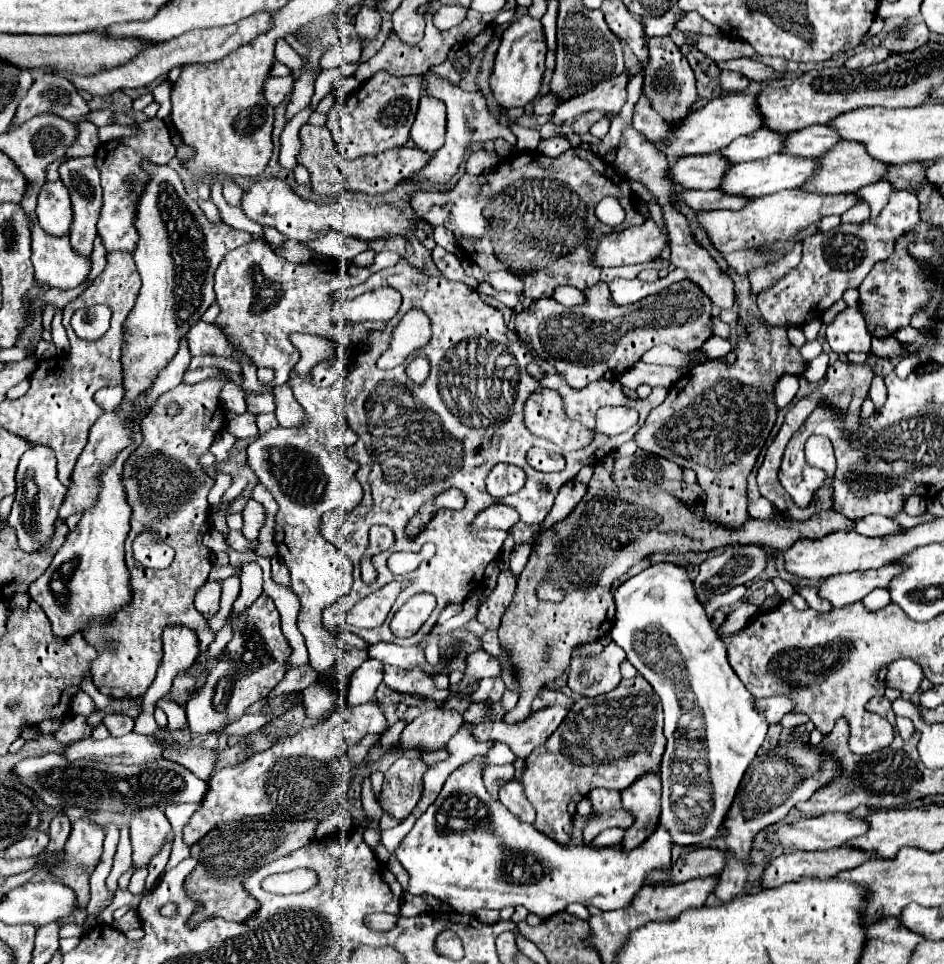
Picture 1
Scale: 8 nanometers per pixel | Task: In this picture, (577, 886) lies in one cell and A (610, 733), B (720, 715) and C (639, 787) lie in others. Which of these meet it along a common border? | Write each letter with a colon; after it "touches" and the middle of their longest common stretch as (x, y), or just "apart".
A: touches (549, 836)
B: touches (664, 828)
C: touches (638, 845)

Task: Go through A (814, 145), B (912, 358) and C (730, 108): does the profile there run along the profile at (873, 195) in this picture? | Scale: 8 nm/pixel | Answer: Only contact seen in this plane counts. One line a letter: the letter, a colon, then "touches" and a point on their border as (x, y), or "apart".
A: apart
B: apart
C: apart

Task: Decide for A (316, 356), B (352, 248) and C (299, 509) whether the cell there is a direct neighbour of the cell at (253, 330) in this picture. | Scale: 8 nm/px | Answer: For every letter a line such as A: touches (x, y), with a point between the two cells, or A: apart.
A: touches (296, 347)
B: touches (342, 258)
C: touches (288, 375)

